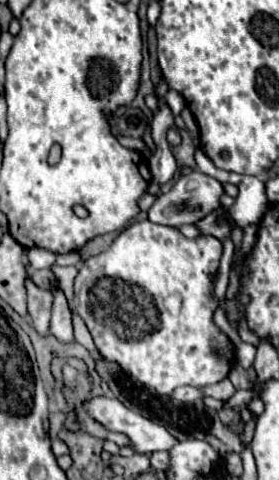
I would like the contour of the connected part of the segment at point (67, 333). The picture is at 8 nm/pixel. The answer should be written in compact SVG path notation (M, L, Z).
M54 287L54 303L52 303L52 319L50 319L50 333L60 343L74 343L74 329L72 329L72 311L68 299L60 287Z

